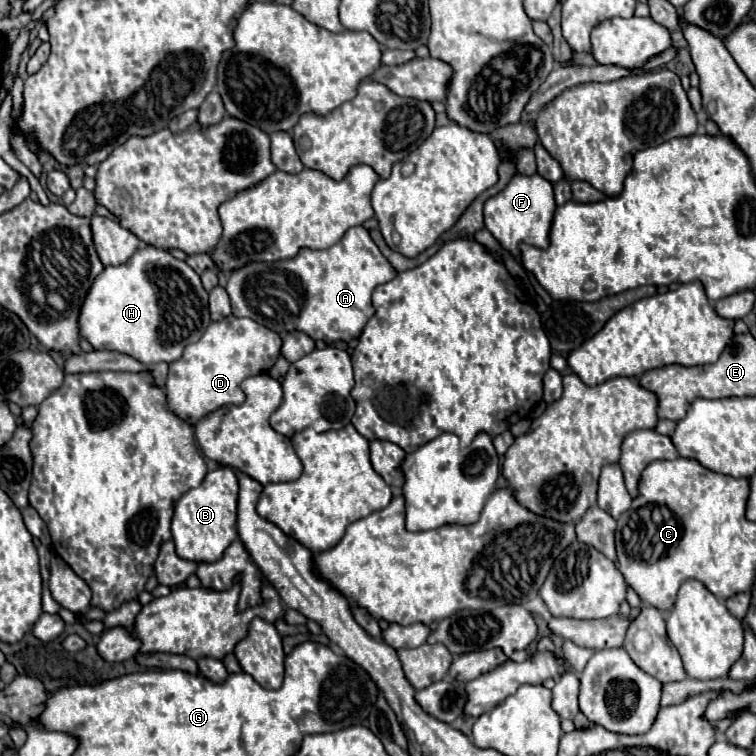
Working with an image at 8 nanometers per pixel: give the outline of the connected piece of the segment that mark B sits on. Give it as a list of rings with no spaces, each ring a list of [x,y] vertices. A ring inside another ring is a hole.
[[[219,467],[209,471],[199,487],[189,489],[175,503],[171,531],[179,557],[195,563],[211,563],[223,557],[227,545],[237,539],[237,495],[239,479],[235,471],[229,467]]]

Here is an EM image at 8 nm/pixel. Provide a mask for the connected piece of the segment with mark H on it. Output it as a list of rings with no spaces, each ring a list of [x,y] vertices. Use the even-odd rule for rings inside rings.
[[[153,245],[139,247],[123,265],[105,267],[103,273],[95,277],[79,309],[79,333],[93,345],[93,349],[119,351],[135,357],[137,361],[143,361],[143,365],[177,361],[183,355],[183,349],[205,333],[209,323],[211,319],[207,309],[207,291],[203,289],[199,275],[185,261],[175,259],[167,251]]]

